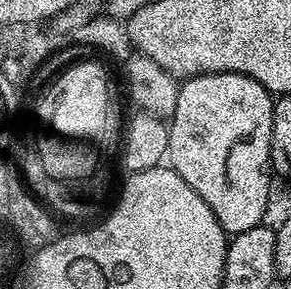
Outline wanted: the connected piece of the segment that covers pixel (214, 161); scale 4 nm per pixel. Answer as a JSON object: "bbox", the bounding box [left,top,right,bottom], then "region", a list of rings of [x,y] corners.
{"bbox":[167,71,275,237],"region":[[[222,71],[208,75],[194,75],[179,83],[177,109],[171,115],[169,126],[169,149],[167,159],[172,171],[180,175],[213,209],[213,217],[234,237],[253,229],[264,222],[267,215],[267,202],[271,199],[271,134],[273,133],[273,109],[275,99],[253,77]]]}

